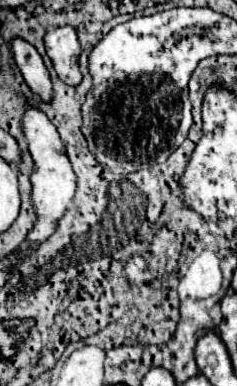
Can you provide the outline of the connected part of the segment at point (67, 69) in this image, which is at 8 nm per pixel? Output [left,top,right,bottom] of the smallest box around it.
[45,27,81,85]

